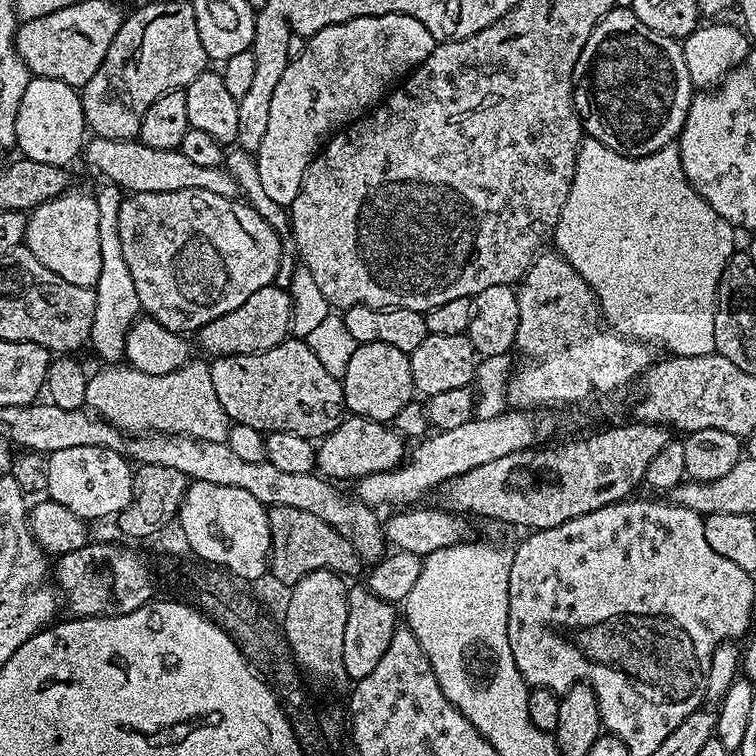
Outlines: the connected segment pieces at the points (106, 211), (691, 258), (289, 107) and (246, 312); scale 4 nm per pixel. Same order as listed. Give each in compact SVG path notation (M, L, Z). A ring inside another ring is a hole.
M104 182L101 185L100 189L95 189L94 195L98 202L98 246L102 246L102 271L94 289L94 326L90 326L88 339L90 348L104 359L105 365L116 366L125 359L128 331L141 315L141 310L138 290L134 286L134 278L130 278L126 258L122 258L122 242L118 239L118 210L125 193L116 184Z
M588 138L580 146L580 153L576 159L576 173L572 179L570 194L566 198L566 206L562 210L562 218L556 223L554 241L556 240L555 247L560 255L565 256L570 262L570 266L574 266L574 270L578 270L578 274L582 274L582 278L594 290L596 301L600 303L600 311L603 312L605 321L621 336L643 340L649 346L661 344L666 350L665 353L673 356L705 356L716 352L714 342L716 287L726 262L731 258L733 252L737 251L736 236L738 236L737 229L733 228L730 222L726 222L726 218L719 216L690 186L690 182L682 170L679 147L669 146L649 156L623 156L602 146L602 142Z
M406 14L359 16L326 26L307 37L305 50L289 59L286 70L282 70L282 78L278 78L278 86L270 102L266 138L262 138L262 146L254 153L256 180L265 198L272 204L292 205L294 198L298 198L298 190L310 162L320 155L320 149L329 137L361 116L367 116L387 97L397 82L403 81L413 68L430 58L437 43L430 30L418 22L418 18L410 18Z
M275 283L262 286L262 290L250 294L250 298L246 298L238 310L230 310L230 314L222 314L222 318L206 322L206 326L198 329L201 350L209 352L212 358L245 356L274 350L274 346L289 339L292 330L292 298L287 287L276 287Z

